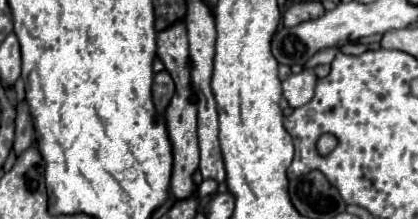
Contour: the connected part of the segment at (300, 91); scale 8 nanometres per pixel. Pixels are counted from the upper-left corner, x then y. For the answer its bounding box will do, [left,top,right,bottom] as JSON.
[284,69,316,107]

